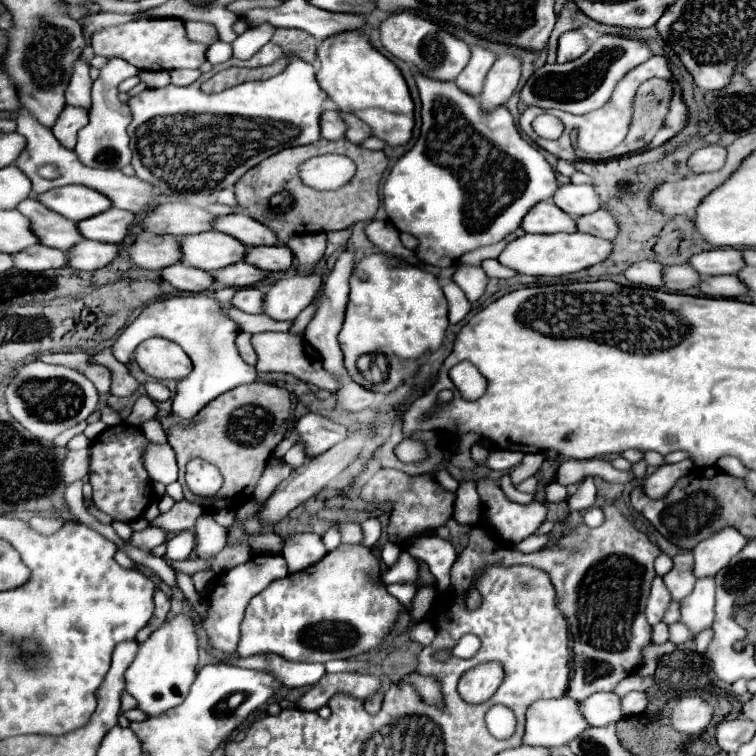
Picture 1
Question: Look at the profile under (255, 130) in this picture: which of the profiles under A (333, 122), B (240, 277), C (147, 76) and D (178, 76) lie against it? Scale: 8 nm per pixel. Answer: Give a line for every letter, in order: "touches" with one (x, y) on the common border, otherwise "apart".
A: touches (320, 122)
B: apart
C: touches (158, 87)
D: touches (186, 85)

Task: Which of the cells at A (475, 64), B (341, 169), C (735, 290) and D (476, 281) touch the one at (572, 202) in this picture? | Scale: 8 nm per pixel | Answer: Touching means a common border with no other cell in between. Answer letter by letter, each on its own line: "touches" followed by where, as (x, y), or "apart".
A: apart
B: apart
C: apart
D: apart

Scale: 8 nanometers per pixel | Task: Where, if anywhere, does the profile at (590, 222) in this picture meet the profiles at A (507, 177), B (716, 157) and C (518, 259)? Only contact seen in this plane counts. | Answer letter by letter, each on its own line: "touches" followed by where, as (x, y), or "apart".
A: apart
B: apart
C: touches (595, 235)

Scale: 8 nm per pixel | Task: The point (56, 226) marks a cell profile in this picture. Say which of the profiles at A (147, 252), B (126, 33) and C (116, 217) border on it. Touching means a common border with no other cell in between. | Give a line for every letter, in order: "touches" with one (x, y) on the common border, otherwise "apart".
A: apart
B: apart
C: touches (80, 231)

